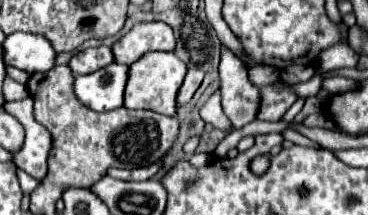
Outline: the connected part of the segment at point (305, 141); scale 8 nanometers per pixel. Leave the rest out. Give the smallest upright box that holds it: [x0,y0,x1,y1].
[282,127,321,149]

